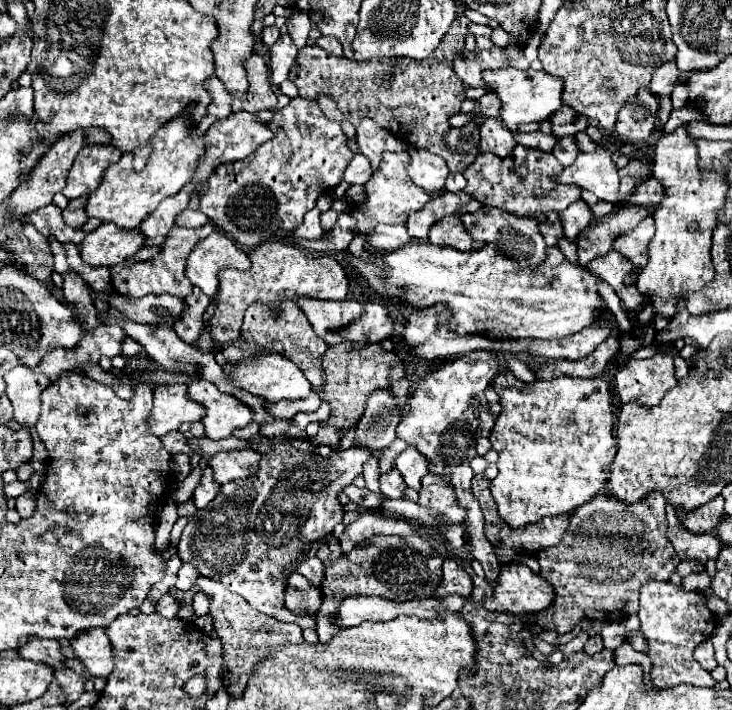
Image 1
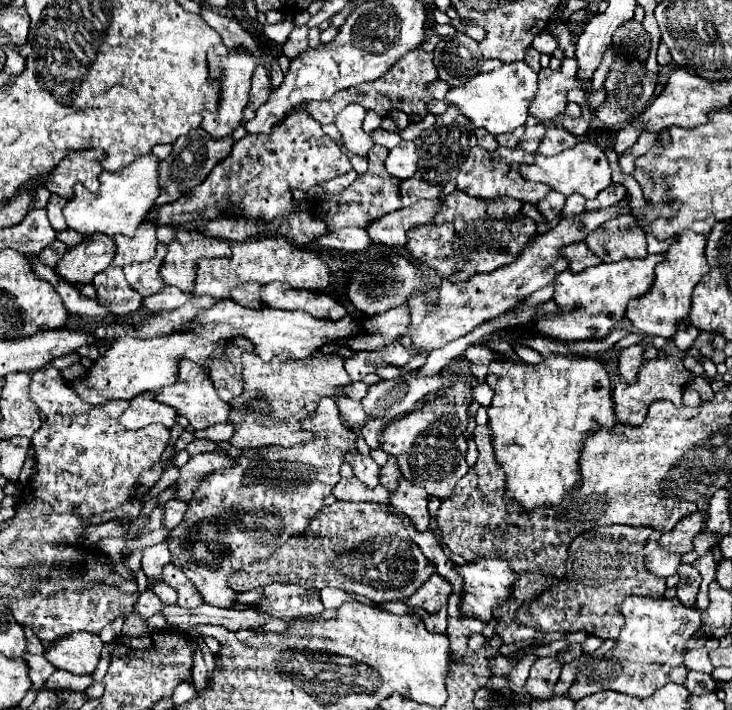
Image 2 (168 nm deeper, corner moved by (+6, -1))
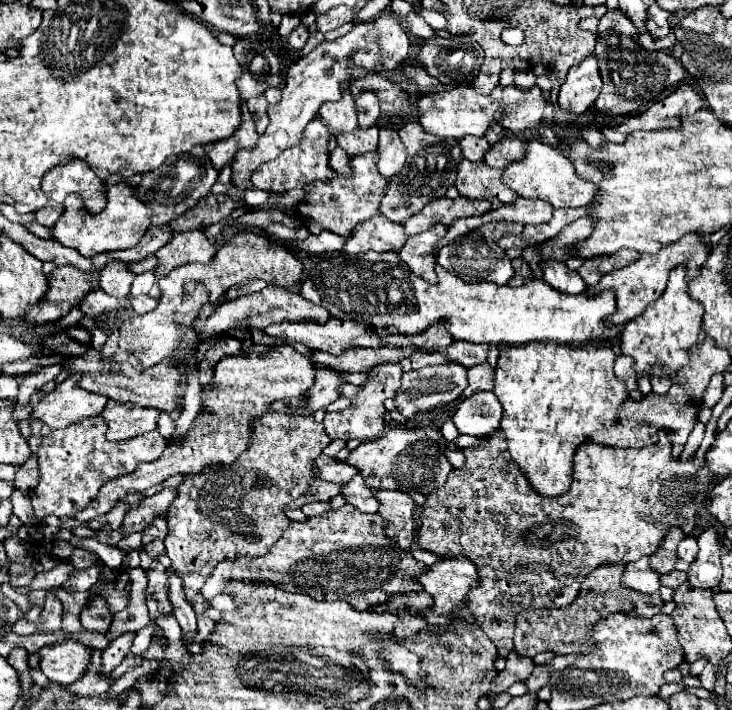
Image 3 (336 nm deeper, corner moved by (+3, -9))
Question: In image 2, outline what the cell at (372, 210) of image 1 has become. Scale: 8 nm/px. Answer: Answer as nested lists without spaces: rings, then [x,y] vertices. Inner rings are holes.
[[[373,145],[369,151],[369,169],[367,173],[359,175],[341,195],[329,197],[323,195],[315,205],[315,217],[325,221],[329,229],[343,229],[343,227],[369,227],[373,221],[381,219],[387,213],[393,213],[401,209],[401,191],[399,183],[401,179],[395,179],[385,169],[385,159],[389,155],[389,149],[381,145]]]

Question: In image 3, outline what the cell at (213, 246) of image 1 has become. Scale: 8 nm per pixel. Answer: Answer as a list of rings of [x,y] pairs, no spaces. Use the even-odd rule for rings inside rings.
[[[184,231],[184,233],[174,233],[170,243],[166,243],[166,247],[158,249],[156,259],[158,261],[156,270],[156,282],[154,287],[150,289],[150,297],[160,299],[160,289],[158,289],[158,281],[166,271],[172,271],[174,267],[180,267],[184,263],[208,263],[214,257],[214,247],[212,243],[206,239],[206,235],[202,231]]]

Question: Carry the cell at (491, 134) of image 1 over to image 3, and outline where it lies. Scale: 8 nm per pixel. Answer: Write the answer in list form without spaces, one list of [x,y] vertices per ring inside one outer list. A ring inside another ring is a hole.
[[[462,137],[460,139],[460,149],[464,159],[472,161],[472,163],[480,163],[482,155],[486,153],[486,147],[490,147],[490,143],[486,143],[484,137]]]

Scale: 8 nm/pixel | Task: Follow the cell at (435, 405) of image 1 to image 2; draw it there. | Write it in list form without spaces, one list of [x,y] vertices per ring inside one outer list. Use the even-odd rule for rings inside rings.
[[[455,381],[449,389],[443,389],[437,397],[425,401],[419,409],[413,409],[405,417],[391,423],[391,427],[387,427],[387,431],[383,431],[381,449],[399,459],[399,469],[403,471],[403,477],[411,479],[413,483],[419,483],[421,487],[427,489],[429,495],[435,495],[441,501],[449,499],[453,495],[459,479],[469,469],[469,465],[465,461],[465,455],[467,455],[465,429],[467,429],[467,409],[469,409],[469,405],[471,405],[471,383],[457,383]]]

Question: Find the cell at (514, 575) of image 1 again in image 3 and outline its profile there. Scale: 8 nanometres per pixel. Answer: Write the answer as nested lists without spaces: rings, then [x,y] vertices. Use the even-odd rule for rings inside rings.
[[[450,557],[450,559],[440,559],[438,563],[426,567],[418,577],[414,577],[416,583],[422,585],[422,589],[432,597],[432,605],[422,611],[422,617],[428,621],[428,625],[446,625],[452,619],[452,611],[462,605],[462,599],[468,595],[468,591],[478,583],[476,575],[476,565],[468,563],[464,557]]]

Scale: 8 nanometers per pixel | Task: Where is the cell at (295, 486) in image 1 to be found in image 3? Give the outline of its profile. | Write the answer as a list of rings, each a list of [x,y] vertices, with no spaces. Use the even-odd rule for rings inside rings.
[[[262,413],[260,417],[254,417],[250,425],[252,435],[246,451],[230,465],[222,465],[214,471],[202,471],[198,475],[186,475],[184,481],[176,487],[176,499],[170,503],[166,513],[168,523],[168,535],[164,539],[166,555],[170,557],[174,569],[178,569],[180,577],[184,579],[185,595],[198,617],[202,617],[202,613],[210,608],[201,594],[201,589],[212,569],[216,567],[216,563],[232,557],[266,555],[266,551],[280,539],[282,531],[286,531],[288,527],[284,507],[306,493],[308,483],[316,479],[314,459],[330,443],[324,425],[314,421],[314,417]]]

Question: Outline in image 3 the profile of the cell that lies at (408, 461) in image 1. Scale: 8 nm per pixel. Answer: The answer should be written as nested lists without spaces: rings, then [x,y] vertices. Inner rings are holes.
[[[354,475],[354,479],[350,479],[346,485],[342,485],[340,495],[346,499],[348,505],[356,507],[362,513],[376,513],[376,509],[378,509],[374,491],[370,491],[366,487],[366,483],[362,483],[360,475]]]

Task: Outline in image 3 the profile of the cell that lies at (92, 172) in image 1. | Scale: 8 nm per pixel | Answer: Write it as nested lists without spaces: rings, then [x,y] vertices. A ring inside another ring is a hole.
[[[70,161],[62,167],[54,167],[42,179],[42,191],[48,199],[56,203],[64,203],[66,195],[78,193],[84,199],[84,207],[90,215],[102,213],[106,207],[106,193],[102,189],[102,181],[94,175],[88,163]]]

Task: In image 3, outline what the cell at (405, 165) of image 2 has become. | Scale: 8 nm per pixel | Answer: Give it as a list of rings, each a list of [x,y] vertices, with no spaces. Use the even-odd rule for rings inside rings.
[[[382,127],[378,145],[378,171],[384,177],[390,177],[402,171],[404,163],[406,163],[406,151],[404,143],[398,139],[398,133],[392,127]]]

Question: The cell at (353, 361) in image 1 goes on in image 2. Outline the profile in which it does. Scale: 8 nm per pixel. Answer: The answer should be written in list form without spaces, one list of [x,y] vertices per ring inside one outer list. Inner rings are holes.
[[[243,353],[243,381],[249,395],[241,395],[239,399],[231,399],[231,423],[237,425],[235,435],[229,439],[231,445],[241,449],[251,447],[267,447],[267,445],[281,445],[291,447],[295,443],[307,443],[313,439],[313,433],[301,427],[305,417],[311,417],[317,409],[319,399],[323,397],[341,397],[345,395],[341,389],[351,385],[351,377],[343,367],[343,357],[339,353],[315,353],[309,359],[273,359],[269,363],[261,361],[261,357]],[[263,397],[269,401],[271,415],[245,415],[243,407],[249,399]]]

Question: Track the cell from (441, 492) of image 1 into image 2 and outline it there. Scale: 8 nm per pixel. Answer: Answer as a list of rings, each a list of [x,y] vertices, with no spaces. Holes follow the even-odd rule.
[[[401,479],[399,489],[395,489],[395,495],[391,497],[389,503],[395,505],[397,511],[405,513],[419,531],[425,531],[429,527],[431,523],[431,515],[427,511],[429,493],[417,483],[411,483],[409,479]]]

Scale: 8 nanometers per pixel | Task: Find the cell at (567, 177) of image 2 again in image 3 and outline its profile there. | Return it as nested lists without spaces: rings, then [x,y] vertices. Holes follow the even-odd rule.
[[[536,139],[526,141],[526,151],[522,159],[516,159],[504,167],[502,183],[524,199],[540,199],[550,203],[552,207],[584,207],[594,197],[594,185],[574,175],[570,159],[566,159],[566,155],[556,147],[550,147]]]

